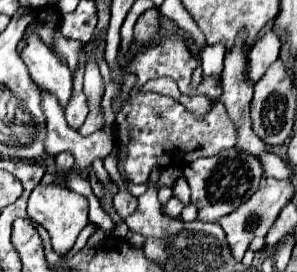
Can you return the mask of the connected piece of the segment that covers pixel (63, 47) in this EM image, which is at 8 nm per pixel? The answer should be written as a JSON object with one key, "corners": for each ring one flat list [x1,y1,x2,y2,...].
{"corners":[[57,31,53,40,54,51,68,63,72,71,78,67,78,57,80,57,80,43,64,37,60,31]]}

